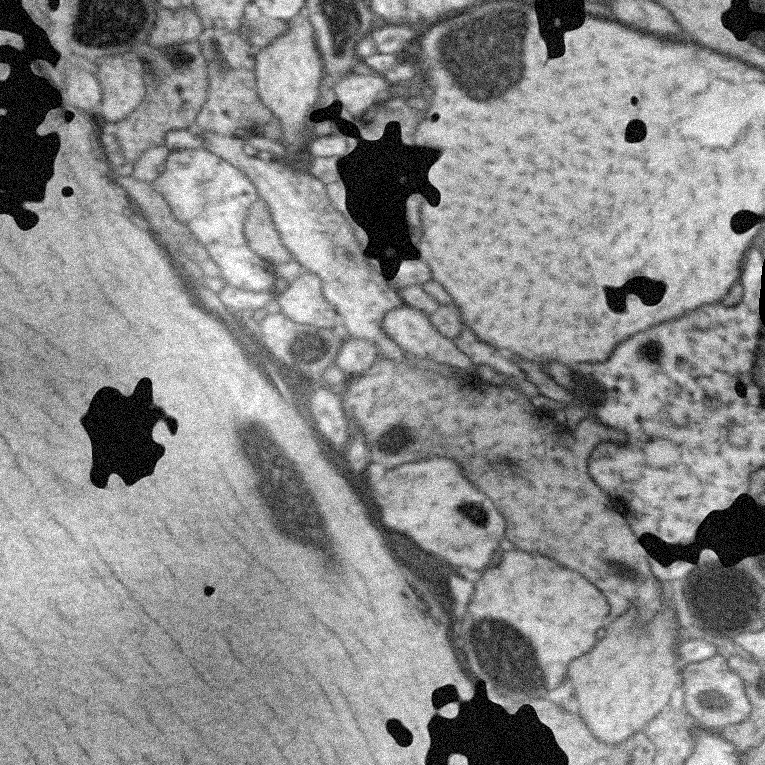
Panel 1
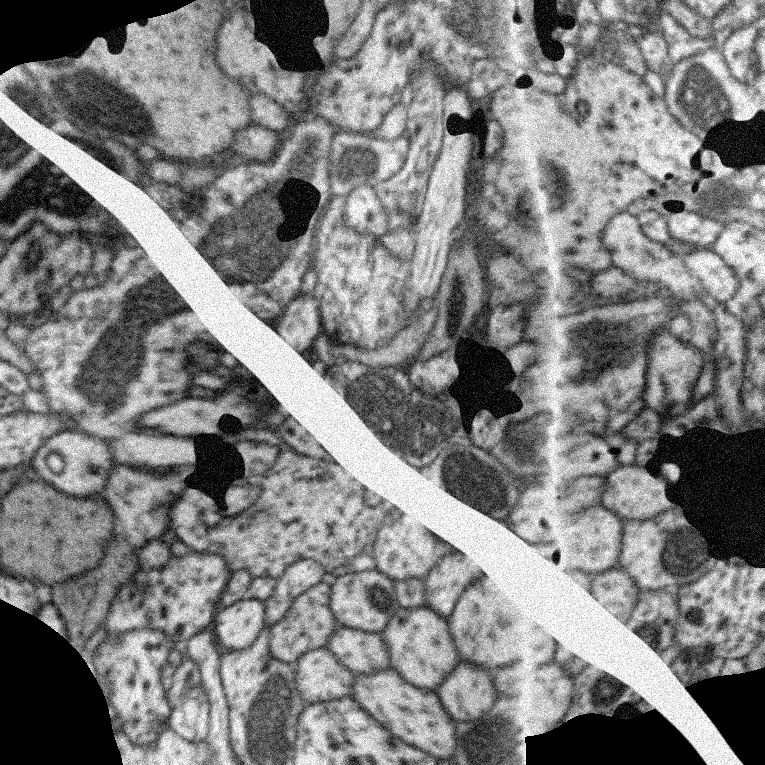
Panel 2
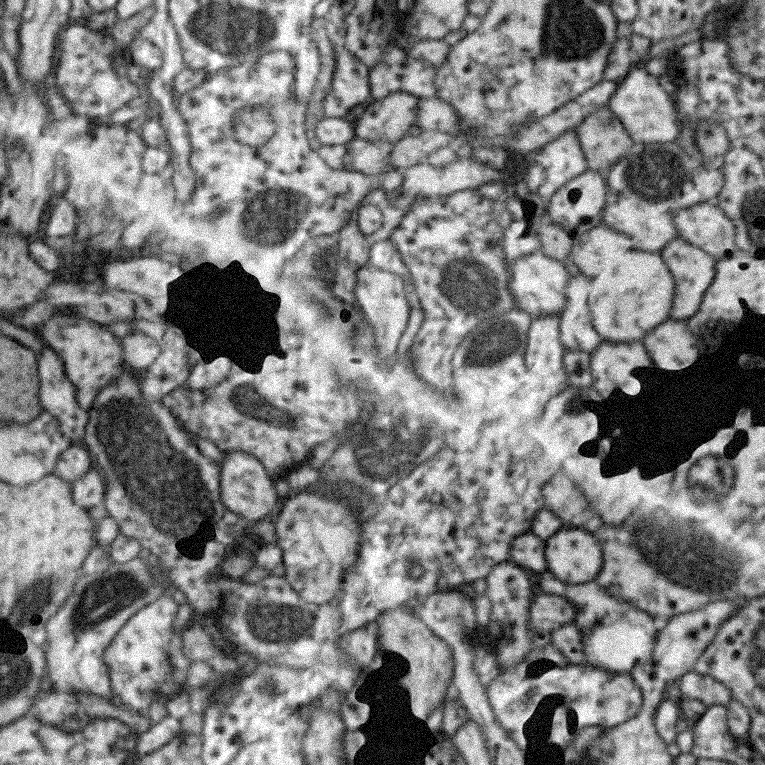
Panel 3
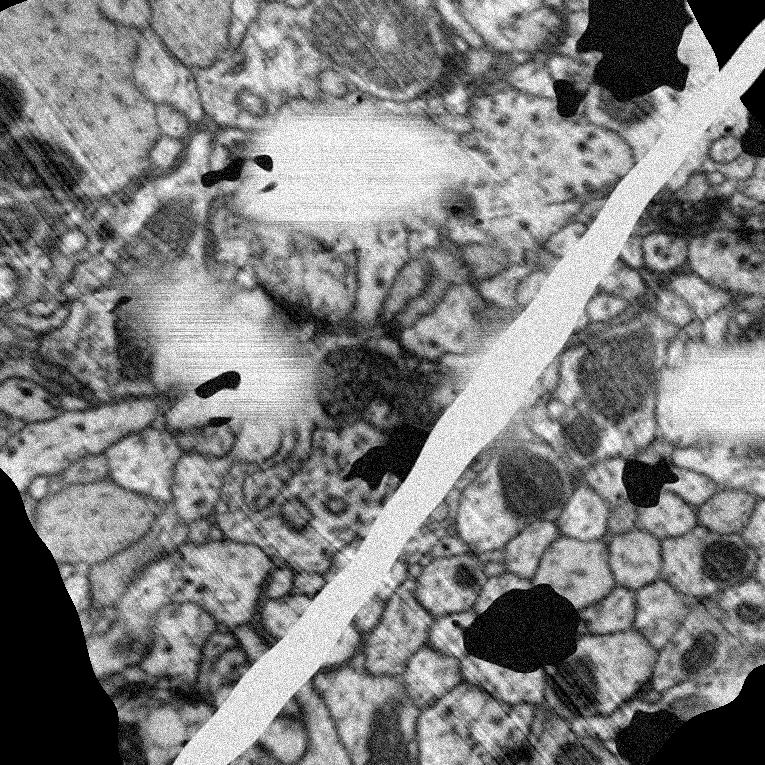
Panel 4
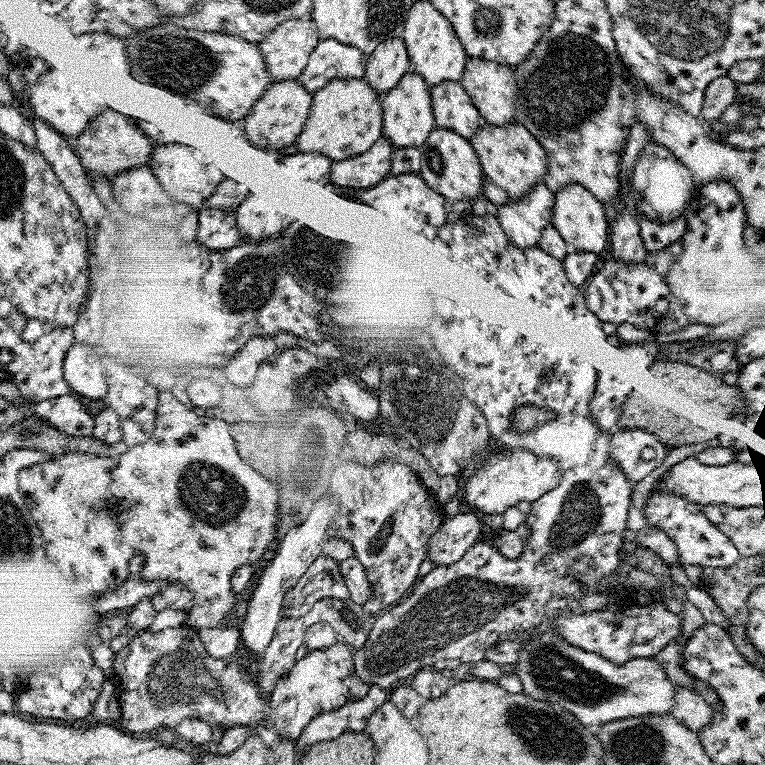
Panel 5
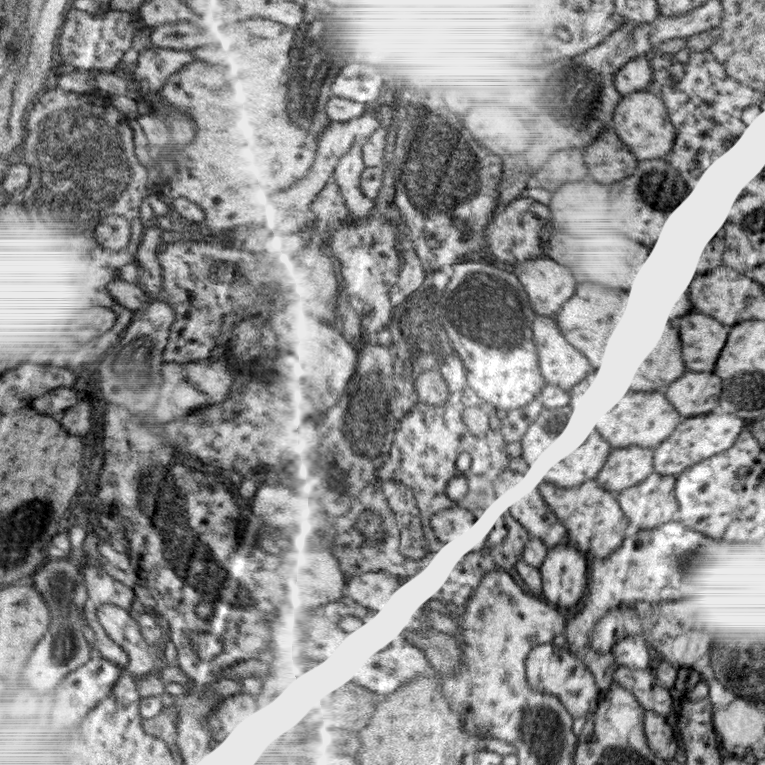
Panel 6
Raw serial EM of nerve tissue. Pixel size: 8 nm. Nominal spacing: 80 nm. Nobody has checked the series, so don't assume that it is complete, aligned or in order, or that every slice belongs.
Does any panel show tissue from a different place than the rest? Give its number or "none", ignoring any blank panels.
1

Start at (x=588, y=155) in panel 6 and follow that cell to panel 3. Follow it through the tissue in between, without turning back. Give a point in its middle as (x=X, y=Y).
(x=603, y=138)

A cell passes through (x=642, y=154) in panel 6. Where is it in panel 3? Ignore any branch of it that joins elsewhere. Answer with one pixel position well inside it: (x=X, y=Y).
(x=644, y=107)

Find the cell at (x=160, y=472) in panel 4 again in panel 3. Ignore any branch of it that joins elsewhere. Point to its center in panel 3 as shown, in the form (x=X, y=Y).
(x=360, y=645)

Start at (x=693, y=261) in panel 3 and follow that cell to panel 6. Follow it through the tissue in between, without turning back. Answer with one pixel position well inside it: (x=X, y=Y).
(x=703, y=333)

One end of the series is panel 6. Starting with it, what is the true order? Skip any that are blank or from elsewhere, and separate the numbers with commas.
6, 4, 2, 5, 3

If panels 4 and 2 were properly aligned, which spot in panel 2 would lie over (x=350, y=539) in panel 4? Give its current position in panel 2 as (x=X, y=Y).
(x=305, y=551)

